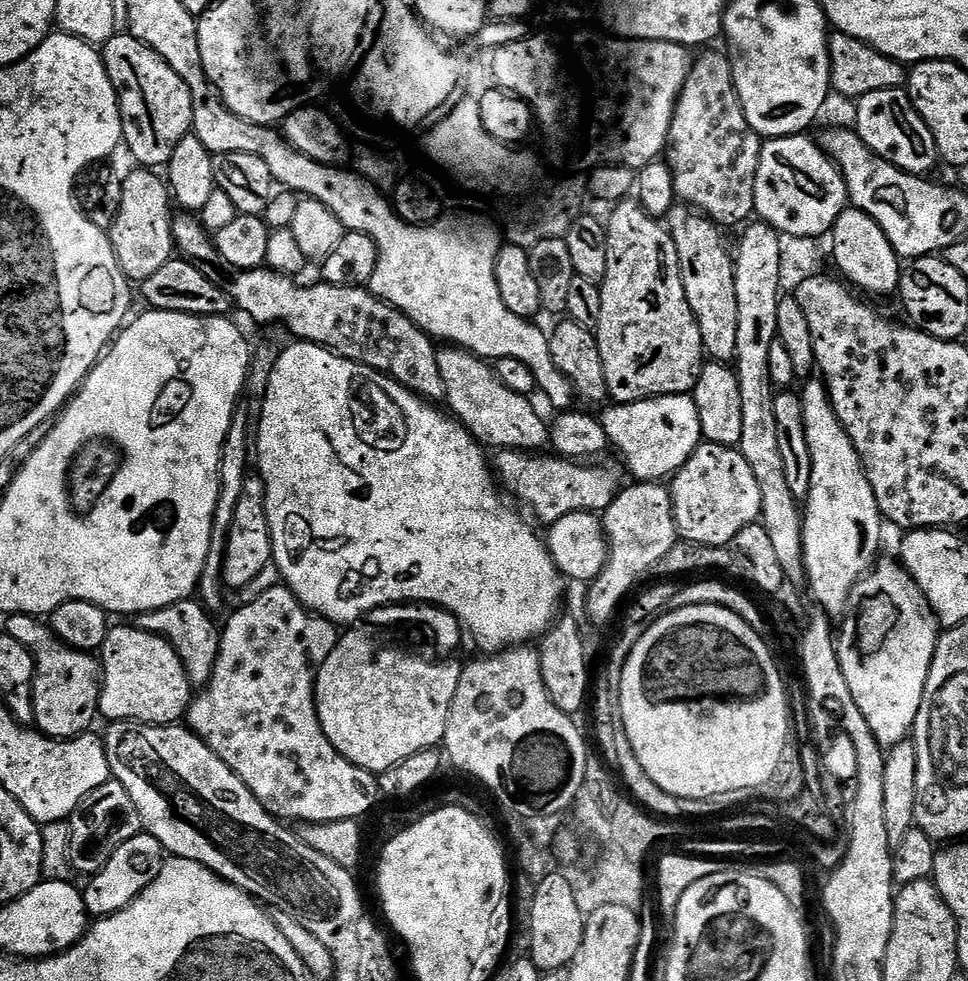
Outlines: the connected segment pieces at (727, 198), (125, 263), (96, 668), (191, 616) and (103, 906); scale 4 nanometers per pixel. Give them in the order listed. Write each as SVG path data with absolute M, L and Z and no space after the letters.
M706 50L692 65L687 86L676 106L675 118L669 132L666 163L672 172L677 197L697 211L711 217L722 228L745 225L755 213L754 184L763 148L762 138L746 120L740 99L733 85L732 62L723 52Z
M136 170L128 177L123 177L120 185L120 209L116 221L113 222L110 229L110 239L112 241L112 250L116 255L116 262L120 267L122 274L130 282L142 282L150 278L150 274L162 270L166 262L173 259L174 245L172 242L172 216L168 214L168 204L170 208L170 193L166 187L165 181L160 180L155 171Z
M8 616L6 631L19 644L30 646L34 675L30 685L32 720L35 727L53 740L70 740L85 735L98 720L102 668L95 655L75 652L56 639L51 627L35 616Z
M189 598L182 602L174 602L165 608L159 608L153 612L141 612L135 617L135 627L160 636L168 640L180 655L180 661L184 664L184 673L193 685L207 685L208 679L212 677L212 671L218 658L220 649L221 629L211 620L209 611L199 599Z
M143 830L129 835L120 843L118 850L114 850L110 862L106 862L106 866L95 873L96 884L86 888L89 917L103 918L120 912L141 890L150 886L154 878L158 878L158 870L162 870L165 859L166 853L164 847L158 842L158 838L154 838Z

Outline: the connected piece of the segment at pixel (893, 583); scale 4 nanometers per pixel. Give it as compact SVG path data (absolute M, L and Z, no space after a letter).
M881 559L875 569L860 581L859 595L872 597L865 602L856 624L846 625L844 633L839 633L836 650L850 694L853 695L858 710L862 710L866 726L870 726L874 738L885 750L891 750L897 744L909 739L912 727L916 725L926 678L938 639L938 621L926 594L922 594L918 582L914 582L914 578L904 569L903 564L895 559L892 560Z

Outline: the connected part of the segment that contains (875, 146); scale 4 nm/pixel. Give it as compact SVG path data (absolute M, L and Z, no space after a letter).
M904 88L890 90L874 90L874 94L861 96L856 108L856 124L854 130L886 162L898 166L911 176L927 177L935 164L941 163L940 152L934 142L934 134L930 134L930 126L918 114L912 105L912 97Z

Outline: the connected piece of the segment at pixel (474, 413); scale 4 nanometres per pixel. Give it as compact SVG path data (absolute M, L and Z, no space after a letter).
M455 346L437 351L436 358L442 374L444 400L452 407L451 415L463 424L464 429L479 440L481 445L489 449L492 447L492 450L511 450L529 454L539 453L549 447L549 425L544 425L543 418L536 413L535 406L531 404L533 401L527 396L514 394L505 387L497 379L493 365L489 361L481 360Z

